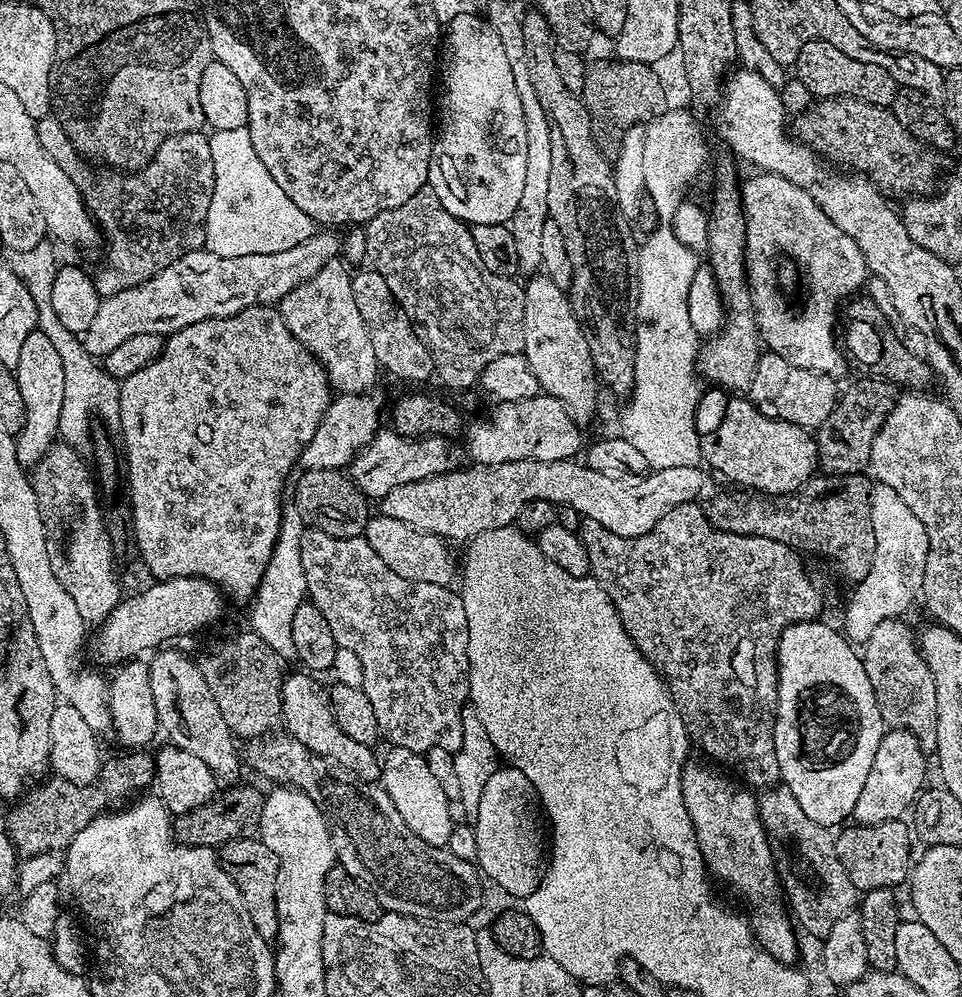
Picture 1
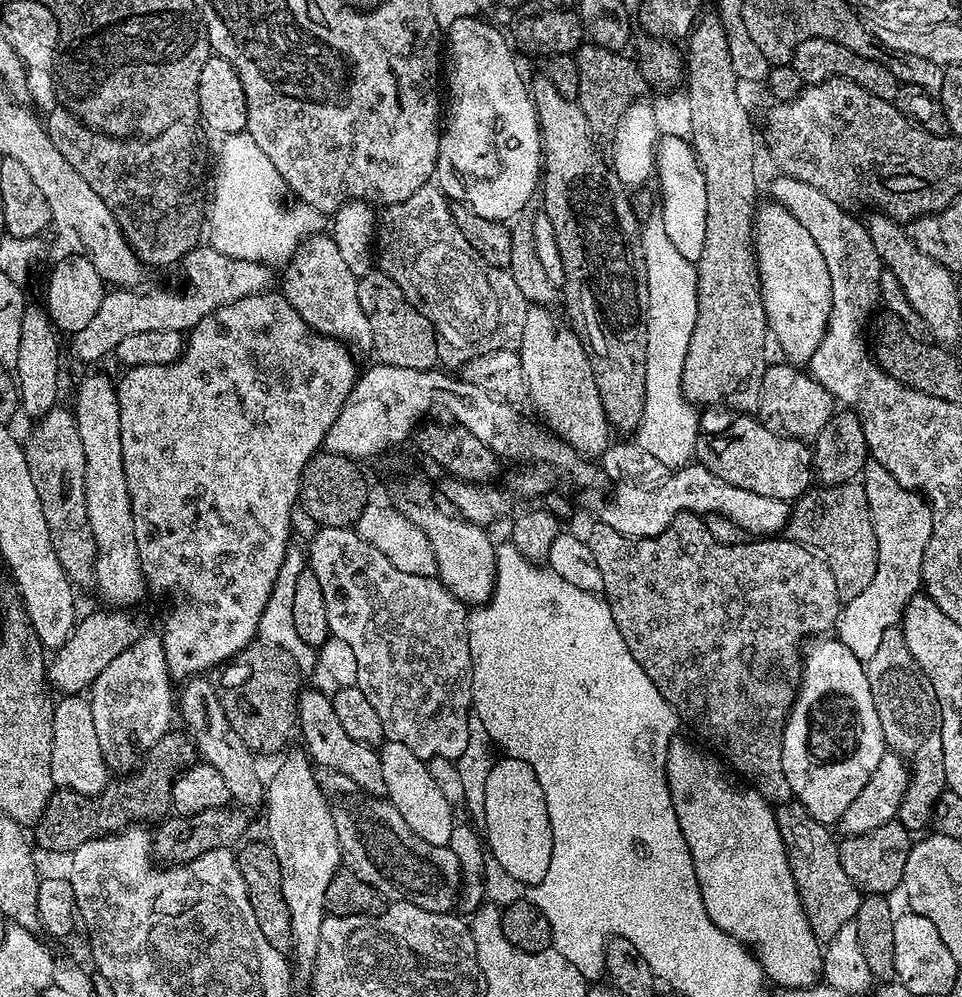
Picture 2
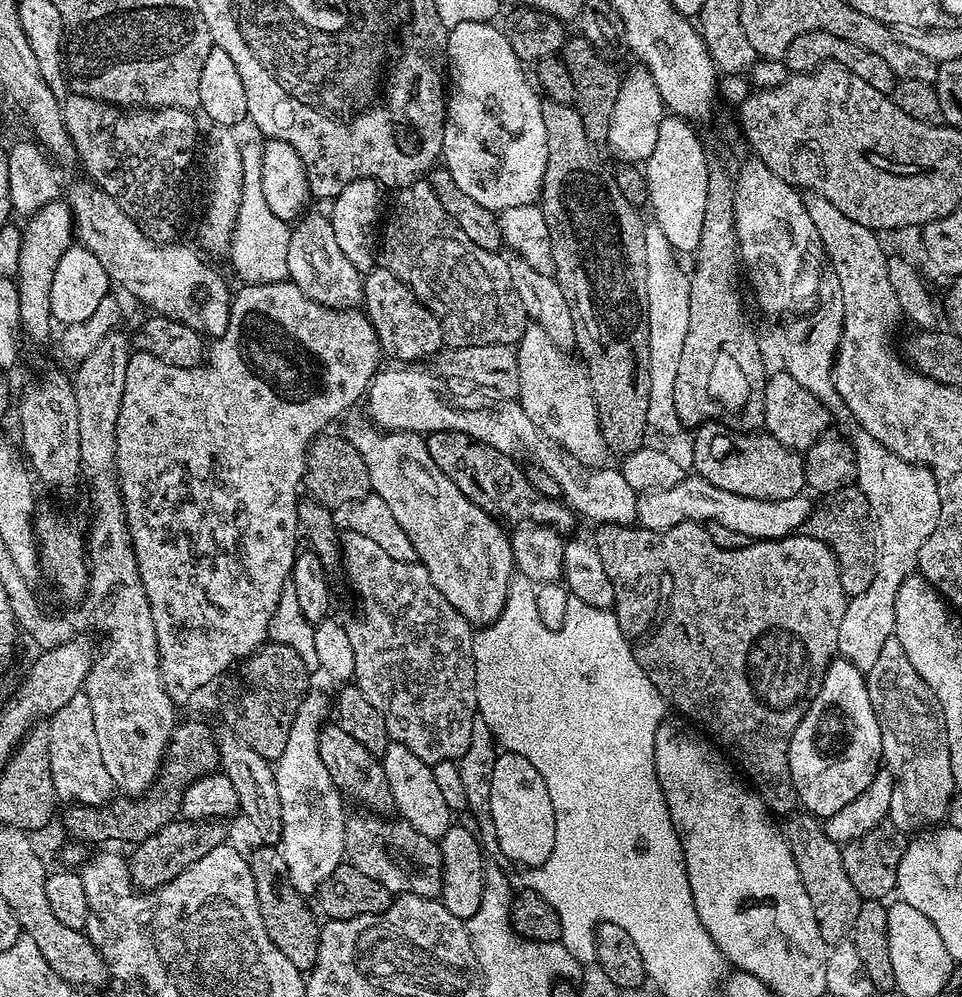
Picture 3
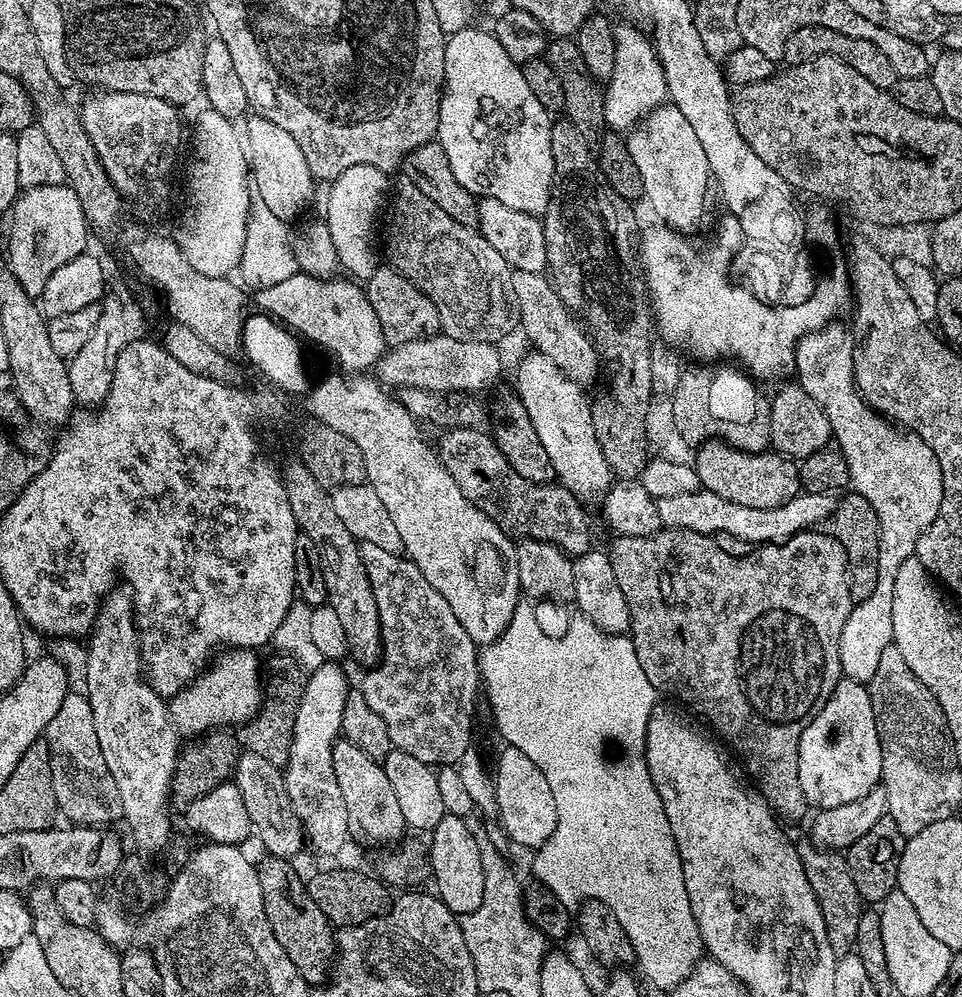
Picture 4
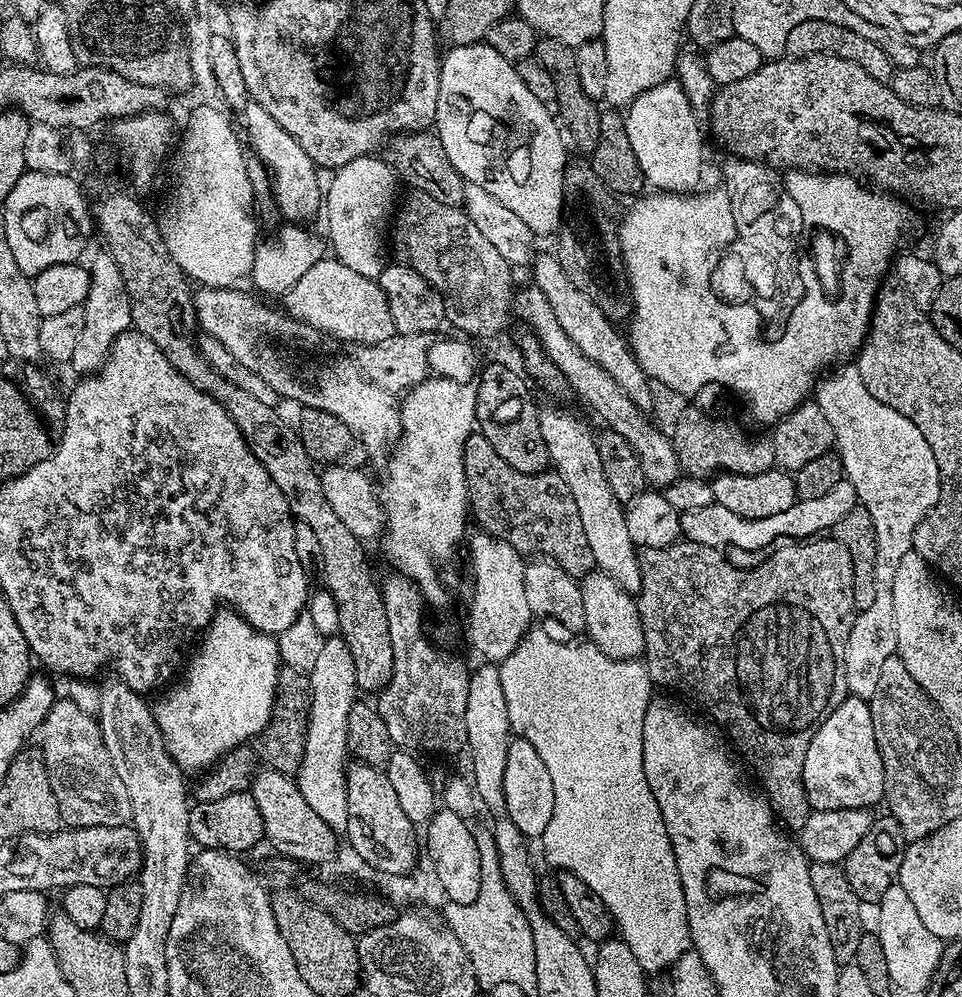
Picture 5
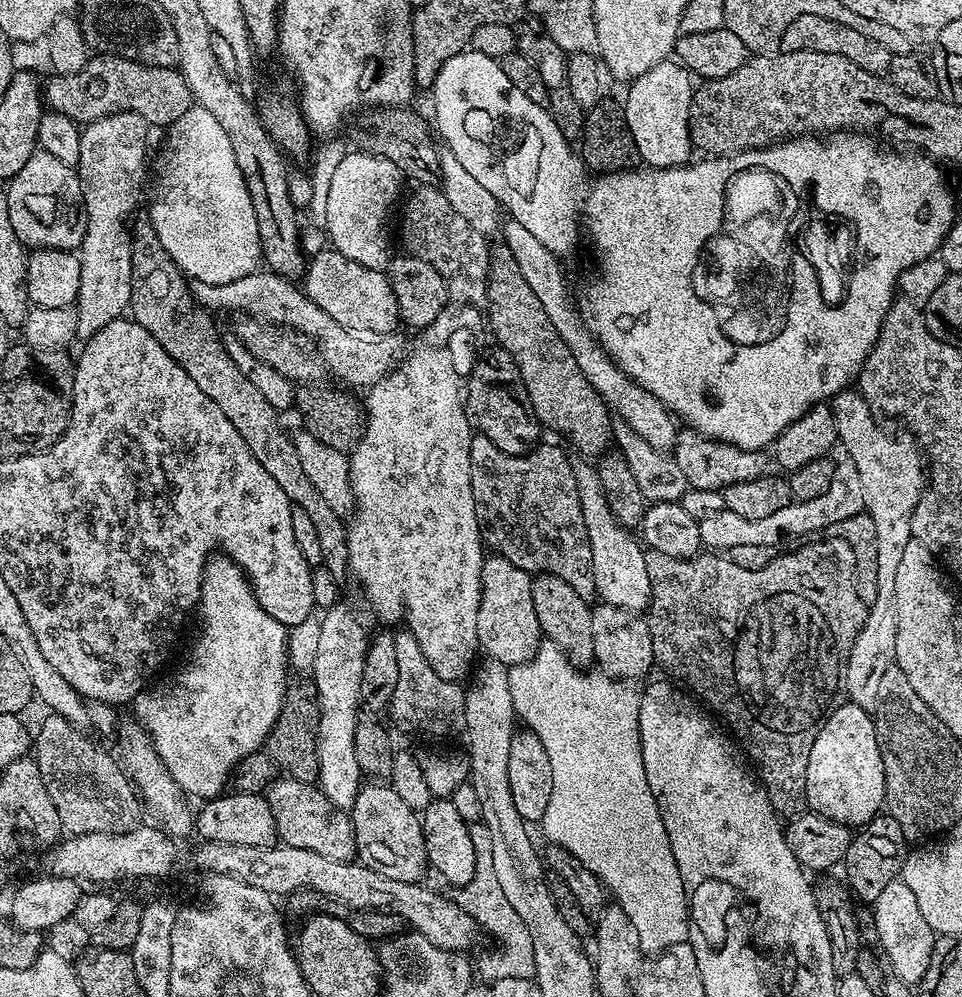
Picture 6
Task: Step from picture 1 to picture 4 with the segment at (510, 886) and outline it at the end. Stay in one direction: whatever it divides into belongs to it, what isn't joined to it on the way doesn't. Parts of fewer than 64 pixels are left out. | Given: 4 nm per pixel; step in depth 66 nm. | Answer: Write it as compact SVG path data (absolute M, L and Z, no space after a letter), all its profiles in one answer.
M504 746L496 760L494 783L500 826L504 828L511 843L539 850L550 838L550 834L554 834L554 826L558 822L554 794L550 790L544 769L539 764L530 762L522 748Z

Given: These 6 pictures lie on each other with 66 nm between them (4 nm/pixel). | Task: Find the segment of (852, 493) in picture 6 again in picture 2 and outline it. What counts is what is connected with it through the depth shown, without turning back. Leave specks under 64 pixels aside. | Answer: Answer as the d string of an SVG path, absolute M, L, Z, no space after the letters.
M689 462L669 471L660 484L641 486L624 482L619 486L621 488L613 494L612 500L605 502L598 520L629 538L662 534L662 530L666 530L666 526L670 526L680 512L707 514L709 517L725 516L730 523L748 532L744 534L756 538L772 538L783 533L790 519L789 501L766 498L766 494L754 494L754 490L730 486L730 482L722 482L718 474L710 474L710 470L706 470L699 462Z

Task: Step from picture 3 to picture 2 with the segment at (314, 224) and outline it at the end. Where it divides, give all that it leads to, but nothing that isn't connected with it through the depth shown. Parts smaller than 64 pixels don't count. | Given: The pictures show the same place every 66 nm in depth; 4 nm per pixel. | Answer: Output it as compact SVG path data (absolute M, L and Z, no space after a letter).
M309 234L301 240L295 254L288 261L284 272L282 295L298 310L311 328L332 330L328 328L348 328L351 324L364 324L362 306L358 306L358 277L352 273L350 266L342 259L331 235Z

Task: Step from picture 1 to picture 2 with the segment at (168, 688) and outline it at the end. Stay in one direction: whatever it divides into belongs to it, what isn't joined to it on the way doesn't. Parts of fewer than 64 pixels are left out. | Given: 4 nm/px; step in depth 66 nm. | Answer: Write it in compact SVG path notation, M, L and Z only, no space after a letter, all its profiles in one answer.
M192 678L187 681L184 689L178 692L178 716L184 719L183 727L193 744L196 745L203 763L214 766L218 774L222 774L226 782L226 790L230 790L232 800L245 810L253 810L265 803L266 784L260 781L260 772L256 769L257 757L234 734L230 722L220 705L220 693L217 685L208 678Z

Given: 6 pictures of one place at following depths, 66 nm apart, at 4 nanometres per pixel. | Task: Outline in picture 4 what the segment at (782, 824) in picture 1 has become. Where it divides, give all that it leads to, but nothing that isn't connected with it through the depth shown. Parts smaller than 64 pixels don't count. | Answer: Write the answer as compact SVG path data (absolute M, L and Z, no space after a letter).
M811 842L801 843L799 850L806 870L806 882L810 882L810 890L814 890L822 918L826 922L830 946L837 954L847 953L856 943L858 918L862 911L858 886L854 886L854 878L850 878L848 857L839 852L830 852L827 848L817 848Z

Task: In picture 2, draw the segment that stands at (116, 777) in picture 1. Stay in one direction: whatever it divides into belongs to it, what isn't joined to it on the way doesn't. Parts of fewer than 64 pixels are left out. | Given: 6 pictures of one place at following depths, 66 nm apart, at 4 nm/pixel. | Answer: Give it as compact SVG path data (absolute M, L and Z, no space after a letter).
M168 731L135 770L123 778L113 779L99 796L78 794L69 788L53 791L42 818L34 826L35 843L48 852L71 854L79 844L97 840L99 836L114 836L125 828L147 825L147 820L163 821L172 812L172 783L198 760L196 745L183 731L176 731Z

